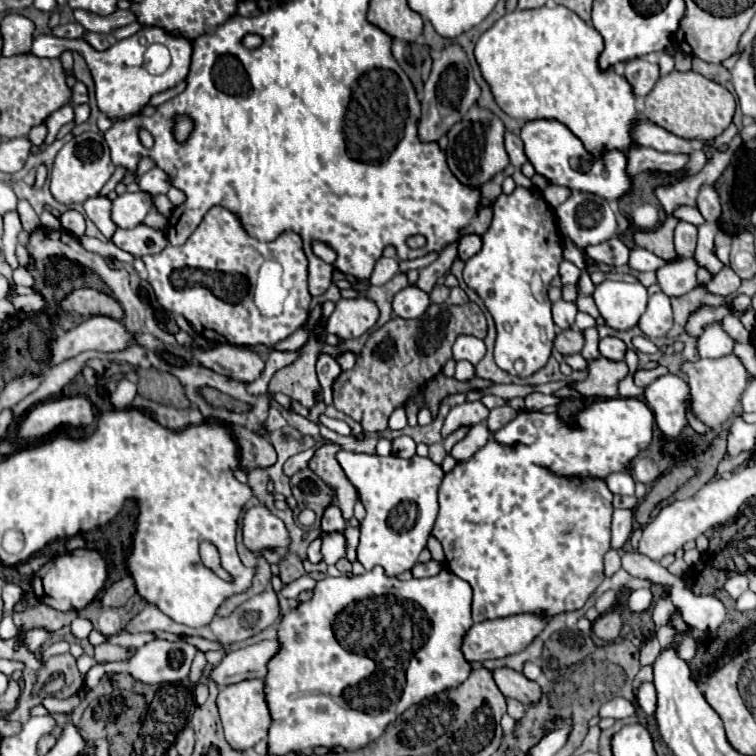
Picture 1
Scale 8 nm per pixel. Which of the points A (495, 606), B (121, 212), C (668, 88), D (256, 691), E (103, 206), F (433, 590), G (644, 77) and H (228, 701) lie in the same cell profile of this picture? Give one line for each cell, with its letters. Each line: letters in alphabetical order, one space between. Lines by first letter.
A
B
C
D H
E
F
G

